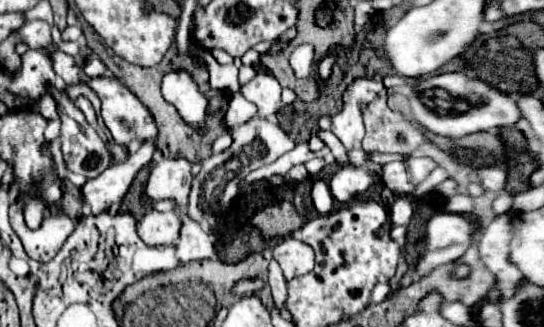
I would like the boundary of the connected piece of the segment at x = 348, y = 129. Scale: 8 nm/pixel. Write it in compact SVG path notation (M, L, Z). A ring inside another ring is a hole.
M354 80L344 94L344 108L336 116L330 116L330 130L342 140L346 148L354 148L354 144L364 138L363 110L382 88L384 84L376 80Z

